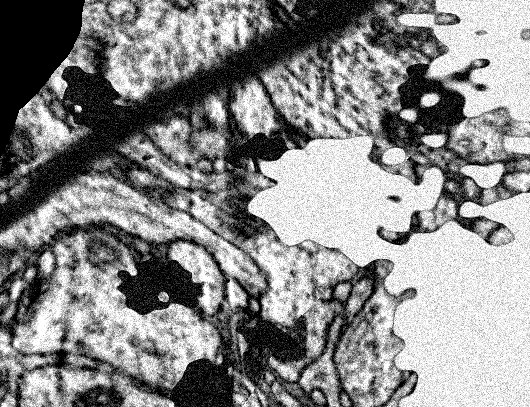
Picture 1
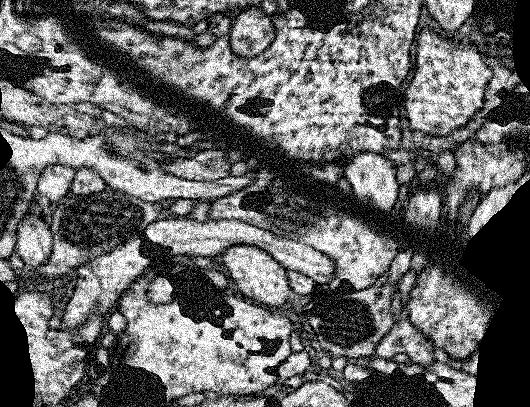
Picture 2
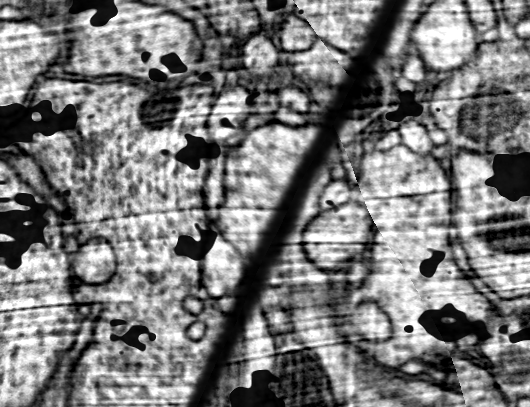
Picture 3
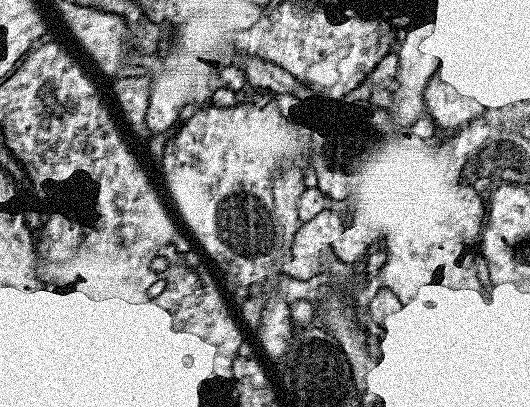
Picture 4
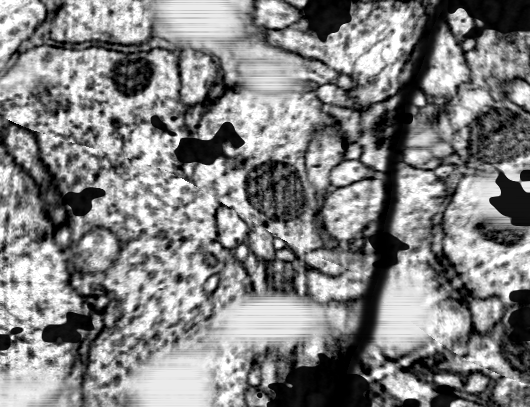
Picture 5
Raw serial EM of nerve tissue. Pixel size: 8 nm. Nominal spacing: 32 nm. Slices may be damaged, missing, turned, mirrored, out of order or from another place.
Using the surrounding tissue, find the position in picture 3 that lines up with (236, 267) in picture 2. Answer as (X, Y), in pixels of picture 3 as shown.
(335, 255)

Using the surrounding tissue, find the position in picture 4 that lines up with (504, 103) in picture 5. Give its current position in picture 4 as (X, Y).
(509, 136)

